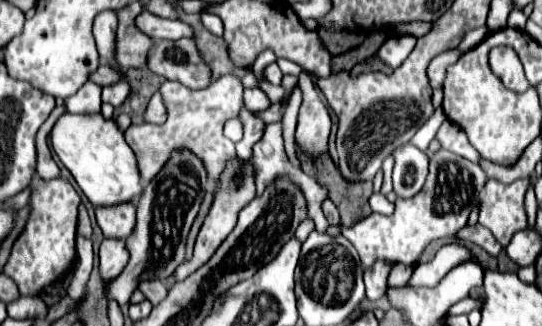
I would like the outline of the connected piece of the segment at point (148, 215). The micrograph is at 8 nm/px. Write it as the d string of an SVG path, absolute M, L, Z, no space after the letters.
M189 152L173 154L165 168L143 190L143 196L137 204L137 226L131 238L127 238L129 262L125 270L103 290L107 300L115 300L119 306L125 306L141 282L167 280L175 268L185 262L187 234L203 202L205 188L207 174L201 162Z

